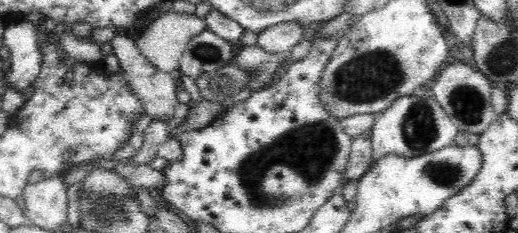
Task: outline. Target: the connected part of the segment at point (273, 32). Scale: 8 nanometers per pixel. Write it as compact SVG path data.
M279 22L257 35L257 45L267 53L285 54L293 50L303 38L302 26L298 22Z

